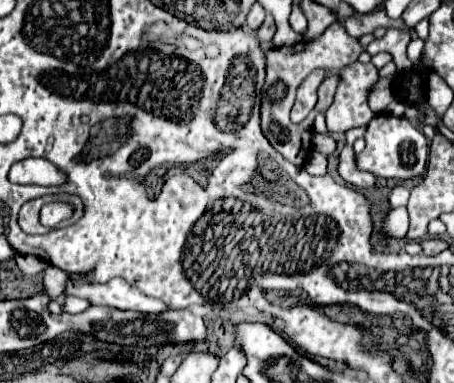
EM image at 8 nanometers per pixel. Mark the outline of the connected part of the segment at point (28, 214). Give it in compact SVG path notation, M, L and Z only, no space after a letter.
M45 195L43 197L26 202L19 211L18 224L21 229L27 234L44 234L47 228L40 223L40 209L41 207L52 201L56 201L58 197Z

